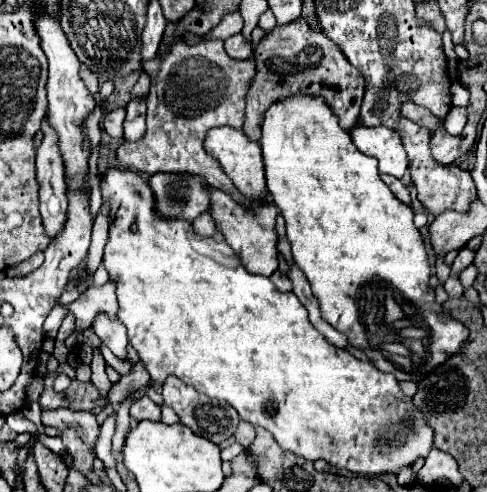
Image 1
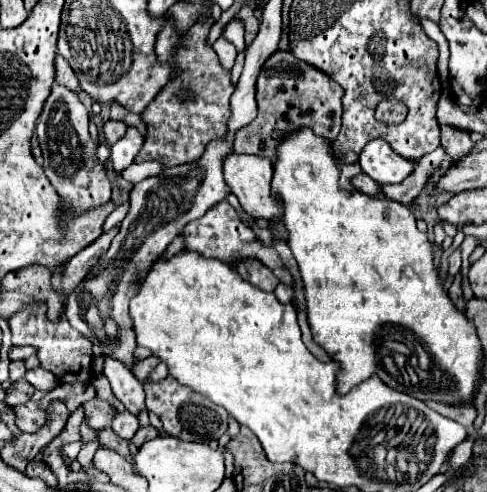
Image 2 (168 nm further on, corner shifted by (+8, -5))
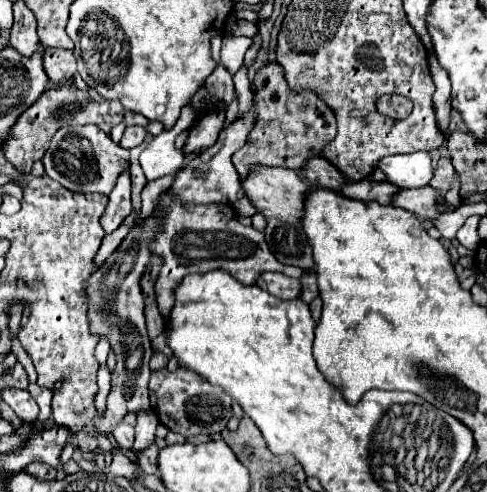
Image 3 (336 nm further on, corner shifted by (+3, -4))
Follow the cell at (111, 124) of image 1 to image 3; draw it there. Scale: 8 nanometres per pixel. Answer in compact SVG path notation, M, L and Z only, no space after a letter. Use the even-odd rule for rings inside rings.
M129 126L121 138L121 148L135 148L141 146L145 140L145 128L143 126Z

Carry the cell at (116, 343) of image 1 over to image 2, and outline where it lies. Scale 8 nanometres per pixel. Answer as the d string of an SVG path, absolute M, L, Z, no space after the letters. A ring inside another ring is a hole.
M110 355L104 357L104 375L108 377L114 395L124 403L124 407L138 415L138 411L144 409L144 385L128 371L122 361Z

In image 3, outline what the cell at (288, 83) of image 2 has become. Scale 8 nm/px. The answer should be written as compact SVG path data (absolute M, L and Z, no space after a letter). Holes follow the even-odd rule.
M265 64L253 78L253 102L255 102L255 124L241 150L233 154L233 164L241 176L249 176L249 168L257 166L283 166L299 172L307 158L321 154L321 148L329 144L337 134L337 120L333 110L313 96L313 92L295 94L289 92L279 64Z

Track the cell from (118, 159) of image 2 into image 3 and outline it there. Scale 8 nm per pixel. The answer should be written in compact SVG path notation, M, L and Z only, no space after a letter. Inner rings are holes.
M125 172L119 176L117 186L109 194L109 204L101 216L101 228L105 230L105 234L115 232L131 212L133 212L133 208L131 208L131 182L129 182L129 174Z

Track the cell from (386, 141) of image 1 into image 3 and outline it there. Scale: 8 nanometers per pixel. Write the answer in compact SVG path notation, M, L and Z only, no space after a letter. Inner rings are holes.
M413 152L413 154L405 154L405 156L387 156L381 160L379 168L387 174L389 182L399 186L399 188L421 188L433 180L433 166L431 166L431 154L429 152Z

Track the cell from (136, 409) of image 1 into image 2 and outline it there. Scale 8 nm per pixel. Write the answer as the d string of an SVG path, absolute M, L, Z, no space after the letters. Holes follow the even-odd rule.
M122 411L118 413L118 417L112 421L112 429L116 431L116 435L124 437L124 439L132 439L134 433L138 431L138 417L132 415L130 411Z

